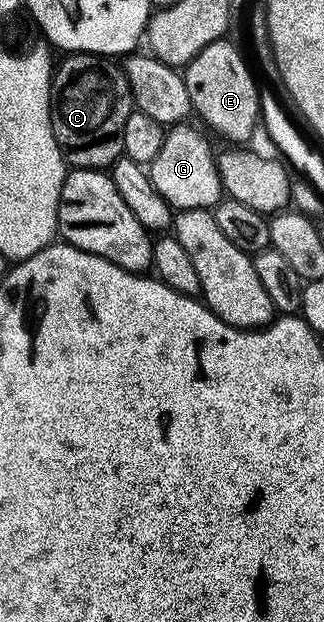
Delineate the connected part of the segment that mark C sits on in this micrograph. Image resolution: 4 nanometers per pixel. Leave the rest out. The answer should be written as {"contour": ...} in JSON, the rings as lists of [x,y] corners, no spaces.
{"contour":[[[72,54],[64,59],[60,66],[58,63],[53,74],[53,82],[57,89],[54,91],[51,104],[51,127],[57,136],[57,144],[61,148],[68,167],[76,170],[110,171],[112,169],[110,166],[117,165],[119,158],[124,157],[125,124],[129,116],[136,113],[135,97],[127,79],[127,71],[112,59],[98,54]]]}

